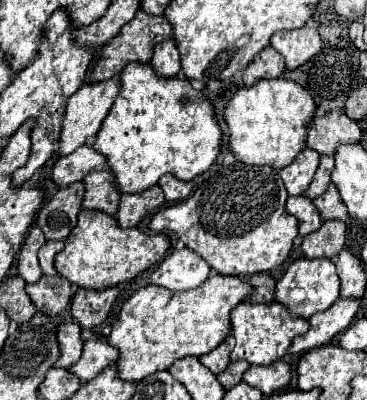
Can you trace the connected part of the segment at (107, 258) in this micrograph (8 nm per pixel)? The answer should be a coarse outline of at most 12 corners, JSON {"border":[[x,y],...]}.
{"border":[[81,210],[59,276],[105,290],[157,266],[165,234]]}

